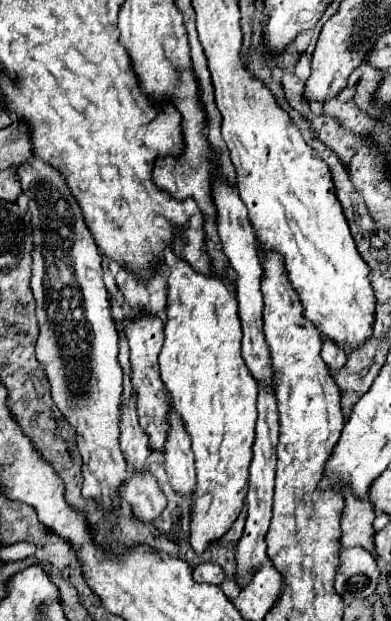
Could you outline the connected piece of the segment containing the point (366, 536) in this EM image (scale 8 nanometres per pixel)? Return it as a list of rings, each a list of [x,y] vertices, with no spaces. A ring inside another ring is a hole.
[[[343,487],[343,497],[345,497],[345,519],[341,521],[343,525],[343,537],[341,541],[345,547],[363,547],[373,553],[373,519],[375,511],[373,505],[367,499],[357,499],[349,491],[349,487]]]

